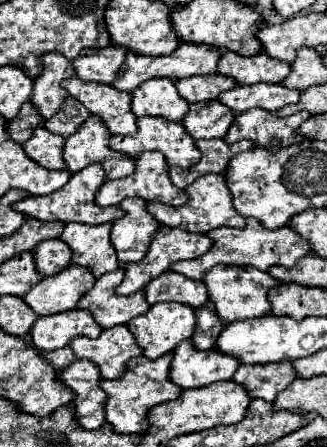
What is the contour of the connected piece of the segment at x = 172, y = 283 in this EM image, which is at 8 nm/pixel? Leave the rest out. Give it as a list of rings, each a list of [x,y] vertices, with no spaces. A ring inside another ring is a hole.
[[[166,271],[152,279],[144,287],[144,295],[150,305],[160,301],[178,301],[194,309],[202,307],[208,299],[208,291],[202,281],[188,281],[184,279],[184,275],[174,271]]]

